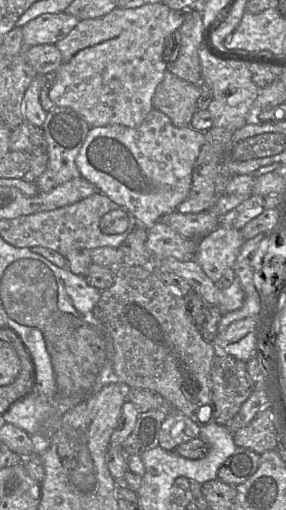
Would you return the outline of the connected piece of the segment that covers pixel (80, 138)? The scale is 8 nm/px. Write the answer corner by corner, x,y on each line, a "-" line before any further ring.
54,106
47,112
41,128
47,142
48,163
45,171
35,179
34,183
38,193
47,193
67,181
82,178
75,160
91,128
74,110
59,106

